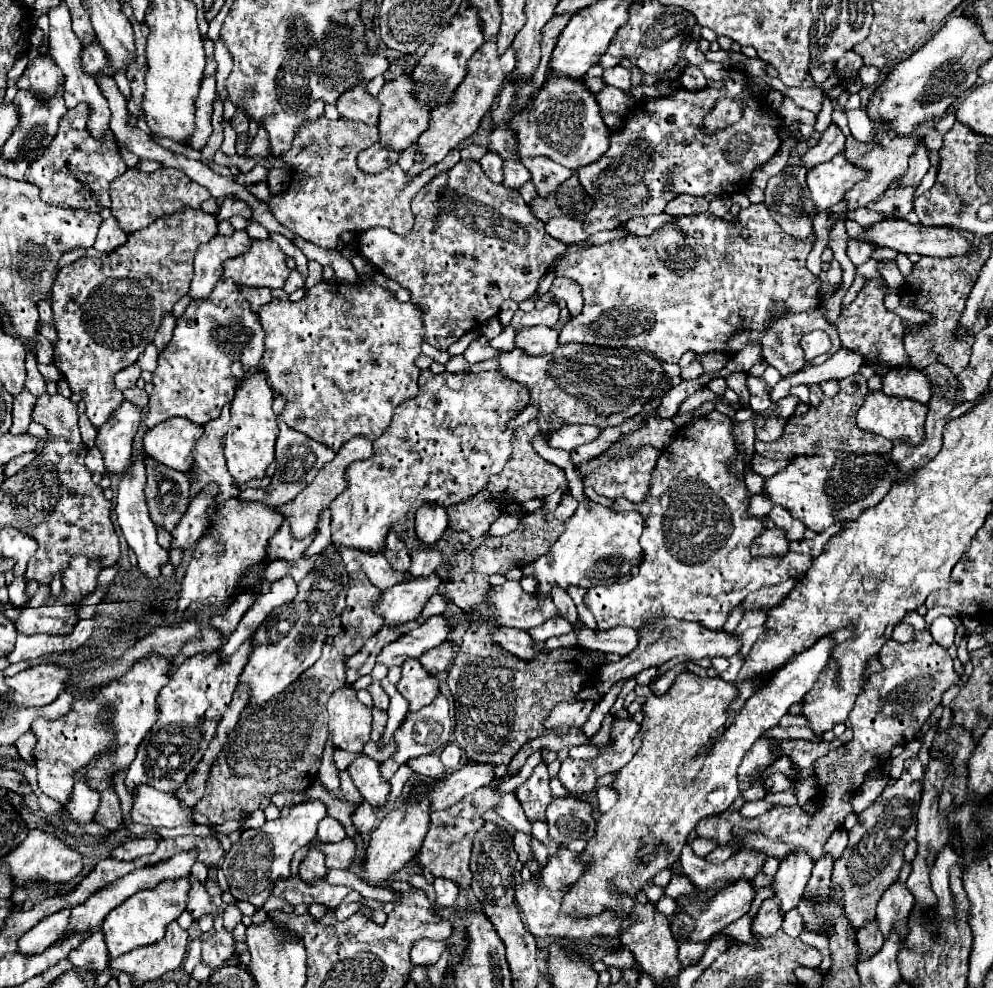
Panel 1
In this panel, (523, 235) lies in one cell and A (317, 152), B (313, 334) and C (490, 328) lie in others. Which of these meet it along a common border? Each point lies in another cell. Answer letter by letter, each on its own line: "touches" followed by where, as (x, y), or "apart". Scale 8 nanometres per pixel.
A: touches (410, 207)
B: touches (423, 316)
C: touches (487, 319)

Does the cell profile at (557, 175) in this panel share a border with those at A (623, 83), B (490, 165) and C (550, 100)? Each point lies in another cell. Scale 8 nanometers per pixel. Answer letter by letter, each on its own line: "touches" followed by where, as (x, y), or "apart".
A: apart
B: apart
C: touches (551, 159)

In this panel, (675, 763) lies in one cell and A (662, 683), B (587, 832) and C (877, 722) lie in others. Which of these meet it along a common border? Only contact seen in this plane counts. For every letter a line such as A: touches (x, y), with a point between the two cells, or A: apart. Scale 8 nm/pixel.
A: touches (671, 685)
B: touches (594, 834)
C: touches (709, 815)

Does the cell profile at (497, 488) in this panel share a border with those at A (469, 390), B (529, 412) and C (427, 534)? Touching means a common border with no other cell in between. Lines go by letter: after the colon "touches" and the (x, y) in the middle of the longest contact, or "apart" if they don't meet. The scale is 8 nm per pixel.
A: touches (491, 476)
B: touches (526, 423)
C: touches (448, 516)

